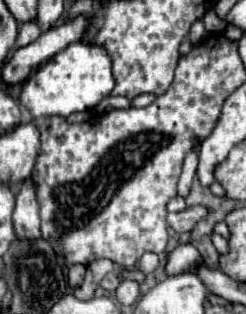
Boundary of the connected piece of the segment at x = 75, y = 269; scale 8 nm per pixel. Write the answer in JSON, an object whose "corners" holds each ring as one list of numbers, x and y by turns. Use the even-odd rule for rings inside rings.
{"corners":[[74,264,74,266,70,268,68,282,70,282,72,288,76,288,76,286,82,284,82,280,84,280,84,272,86,272,86,266,84,266,84,264]]}

